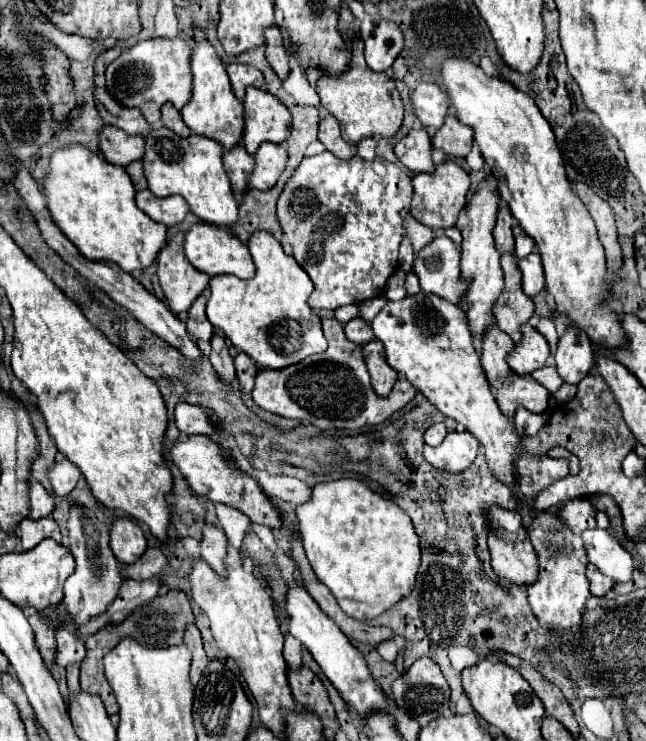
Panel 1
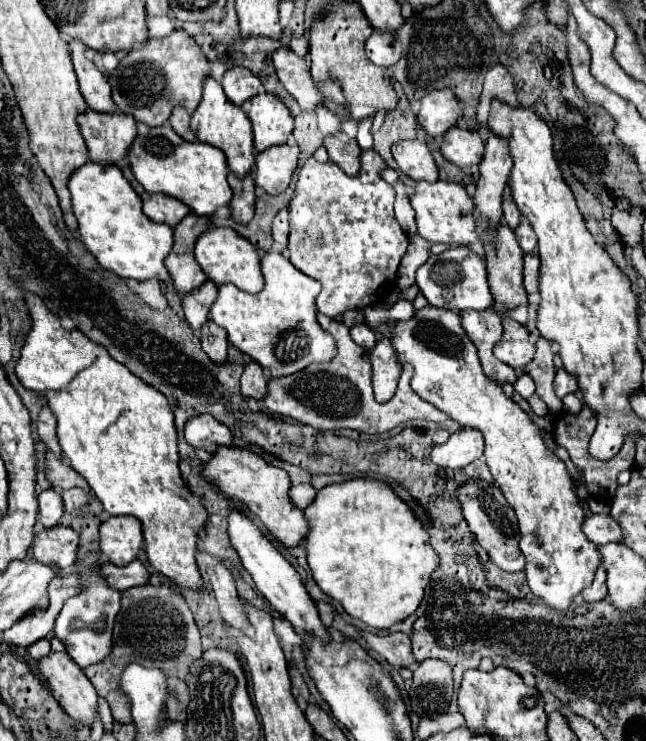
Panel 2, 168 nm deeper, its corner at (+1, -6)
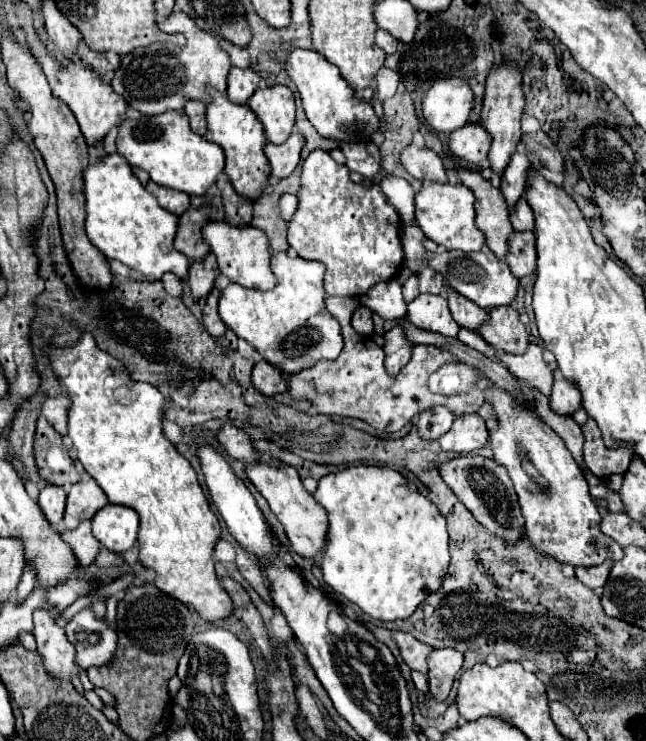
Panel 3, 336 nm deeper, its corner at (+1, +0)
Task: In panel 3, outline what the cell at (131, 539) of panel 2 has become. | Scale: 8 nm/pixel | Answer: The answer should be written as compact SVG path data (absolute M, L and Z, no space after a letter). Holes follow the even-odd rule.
M107 503L105 507L101 507L101 511L97 511L91 523L93 523L93 535L109 551L125 553L137 541L139 515L125 505Z

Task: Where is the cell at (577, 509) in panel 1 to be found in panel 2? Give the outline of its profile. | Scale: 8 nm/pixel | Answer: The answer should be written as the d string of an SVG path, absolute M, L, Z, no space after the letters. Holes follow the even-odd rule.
M587 515L581 525L585 537L595 545L605 545L621 539L617 523L609 515Z

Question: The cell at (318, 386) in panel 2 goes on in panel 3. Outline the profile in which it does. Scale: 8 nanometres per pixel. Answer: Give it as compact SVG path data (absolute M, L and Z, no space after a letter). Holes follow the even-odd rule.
M327 297L325 299L329 313L341 323L343 331L343 351L333 361L321 361L315 363L311 369L305 369L289 379L289 393L299 399L309 399L313 407L317 407L319 413L325 415L341 415L341 417L355 417L363 419L365 423L373 425L381 433L395 433L407 423L413 421L413 417L423 411L425 407L433 405L447 405L453 407L455 415L463 413L475 413L485 403L485 391L493 387L491 379L487 375L479 375L475 385L469 389L469 393L459 395L433 395L427 387L427 379L431 373L435 373L443 363L459 361L455 355L451 355L447 349L435 347L435 345L415 345L411 361L395 375L391 377L383 367L383 349L373 343L371 337L359 335L351 327L351 315L359 301L355 297Z

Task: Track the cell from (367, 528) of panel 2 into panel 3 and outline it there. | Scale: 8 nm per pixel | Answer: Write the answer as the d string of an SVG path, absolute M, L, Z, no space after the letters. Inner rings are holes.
M353 465L321 477L319 487L313 493L313 497L327 511L329 517L327 545L319 563L325 583L333 591L355 603L363 613L381 621L411 617L415 609L429 597L429 593L441 587L451 559L445 517L419 491L399 495L397 489L405 483L407 479L395 469Z

